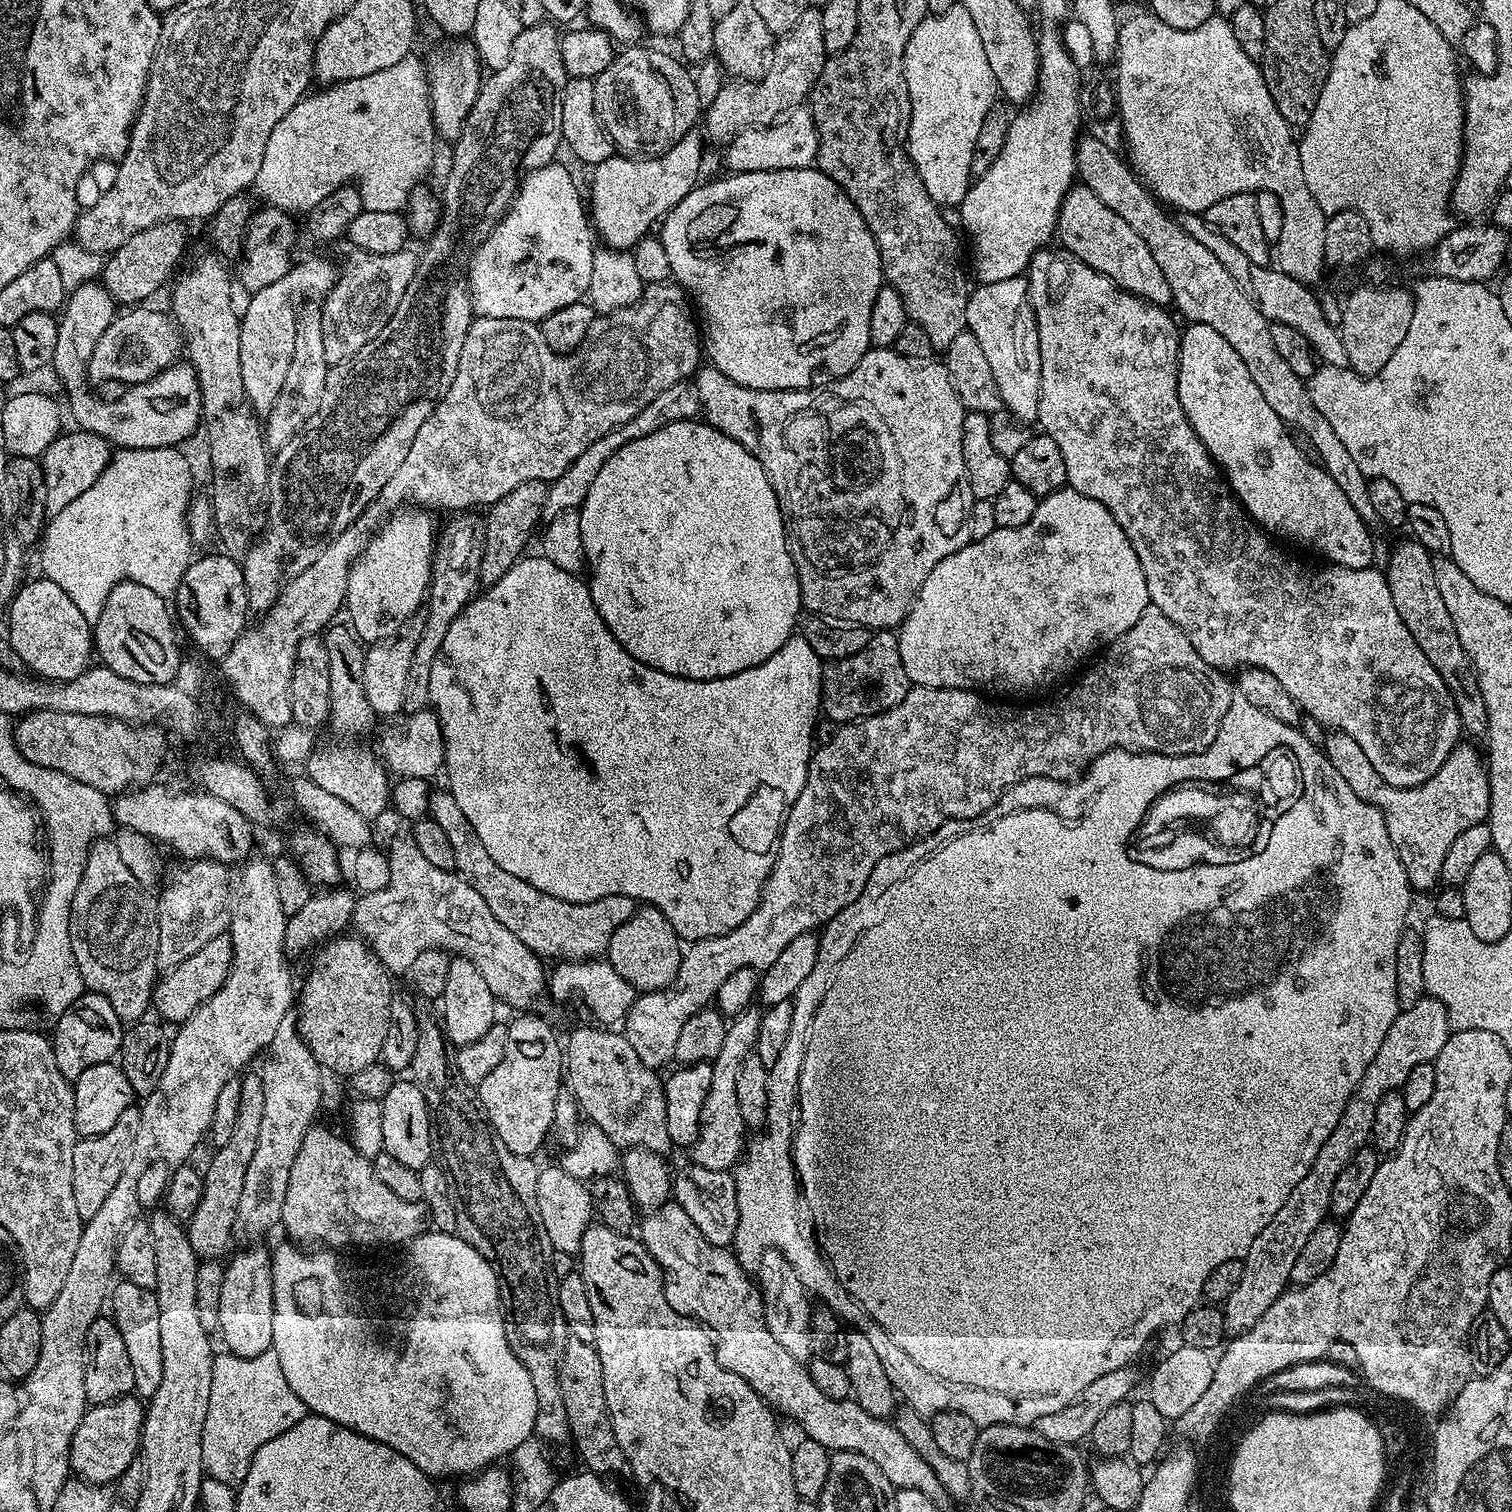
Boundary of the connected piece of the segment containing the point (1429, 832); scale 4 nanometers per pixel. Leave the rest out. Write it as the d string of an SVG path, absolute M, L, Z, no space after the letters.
M1335 730L1324 733L1322 751L1334 770L1342 774L1346 786L1350 786L1350 790L1354 790L1358 798L1384 813L1390 842L1400 855L1409 885L1417 893L1431 893L1437 887L1442 861L1454 838L1458 838L1462 830L1470 830L1470 826L1483 824L1488 818L1492 805L1492 786L1486 760L1481 749L1479 752L1464 743L1457 743L1443 766L1426 783L1413 788L1396 788L1387 784L1382 774L1378 774L1378 770L1370 766L1370 758L1366 758L1362 746L1358 746L1358 742L1350 738L1350 734Z

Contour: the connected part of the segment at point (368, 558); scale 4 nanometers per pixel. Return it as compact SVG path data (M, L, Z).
M396 516L388 524L388 529L384 532L384 541L381 544L365 543L361 553L356 557L356 561L352 563L352 569L348 572L348 595L346 597L346 612L356 616L356 624L354 623L354 631L365 645L371 646L377 642L387 641L389 638L395 637L396 632L412 615L416 612L416 607L421 607L422 599L428 591L428 581L432 578L432 554L434 551L434 530L432 534L432 520L428 516Z

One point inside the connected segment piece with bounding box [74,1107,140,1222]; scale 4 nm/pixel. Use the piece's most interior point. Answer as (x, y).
(98, 1160)

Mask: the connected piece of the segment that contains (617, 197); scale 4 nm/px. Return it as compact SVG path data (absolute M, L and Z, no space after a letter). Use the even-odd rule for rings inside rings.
M690 130L661 155L633 158L613 154L593 167L590 220L592 224L600 224L607 247L616 251L631 249L653 229L653 223L654 226L663 219L674 205L697 187L704 154L702 142L703 135Z

